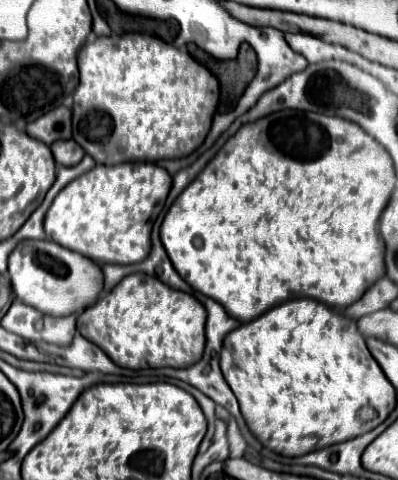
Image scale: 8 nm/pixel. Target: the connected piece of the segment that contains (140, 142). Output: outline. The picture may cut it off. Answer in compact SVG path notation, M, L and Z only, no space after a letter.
M124 33L96 37L78 53L80 83L74 91L72 139L102 165L124 161L160 161L190 155L206 139L218 103L218 79L188 51L162 41L154 35Z

